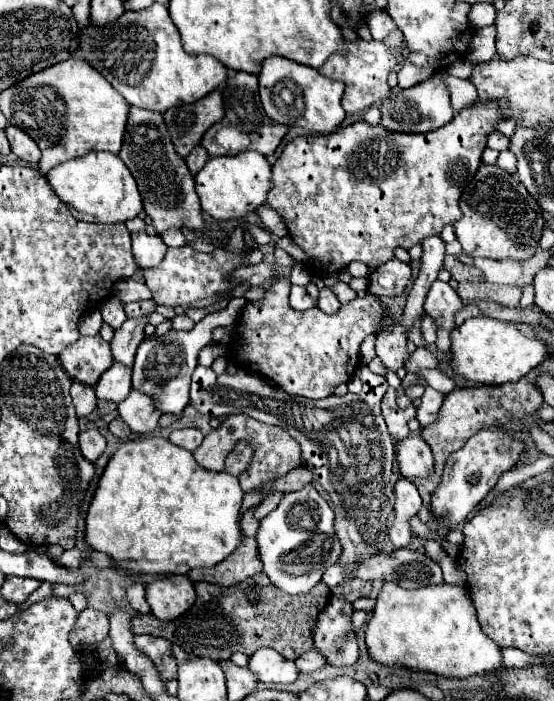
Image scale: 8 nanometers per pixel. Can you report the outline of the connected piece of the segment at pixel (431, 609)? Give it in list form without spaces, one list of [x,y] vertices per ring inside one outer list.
[[[384,583],[380,595],[376,597],[374,617],[366,627],[366,645],[370,657],[384,665],[402,665],[418,671],[432,671],[444,677],[470,677],[470,675],[484,675],[502,667],[502,653],[500,647],[482,633],[476,609],[472,599],[464,587],[456,585],[428,585],[420,589],[402,589],[396,583]]]

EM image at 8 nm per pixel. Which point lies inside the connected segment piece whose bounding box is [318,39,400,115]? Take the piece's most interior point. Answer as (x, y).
(364, 69)

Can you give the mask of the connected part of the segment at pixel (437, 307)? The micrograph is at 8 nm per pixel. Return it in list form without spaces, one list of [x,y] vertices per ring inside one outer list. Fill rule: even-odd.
[[[436,279],[428,291],[426,303],[424,303],[424,311],[436,319],[438,323],[438,339],[436,339],[436,347],[444,353],[450,351],[450,331],[454,329],[454,313],[460,311],[464,307],[462,299],[458,297],[458,293],[446,283]]]

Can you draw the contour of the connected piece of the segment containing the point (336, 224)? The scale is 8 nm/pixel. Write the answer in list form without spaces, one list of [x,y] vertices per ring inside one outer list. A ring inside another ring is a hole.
[[[476,101],[474,105],[458,111],[454,115],[454,119],[450,123],[446,123],[444,127],[436,129],[436,131],[428,131],[428,133],[420,133],[420,135],[414,135],[414,133],[390,133],[386,131],[384,127],[376,125],[376,127],[370,127],[366,125],[364,121],[358,121],[354,125],[348,125],[348,127],[342,127],[334,133],[328,133],[328,135],[310,135],[310,137],[296,137],[294,141],[290,141],[282,155],[278,157],[278,161],[274,163],[272,167],[272,189],[266,197],[266,205],[274,207],[282,217],[284,217],[284,223],[290,231],[290,237],[296,245],[300,245],[308,255],[310,255],[310,261],[306,263],[306,269],[310,273],[316,273],[320,277],[324,275],[330,275],[330,273],[338,273],[340,269],[344,269],[346,265],[350,265],[352,261],[362,261],[366,263],[370,269],[376,269],[378,265],[390,261],[394,257],[394,249],[396,247],[404,247],[404,249],[410,249],[414,247],[416,243],[422,243],[426,237],[430,235],[440,235],[442,227],[448,225],[448,223],[454,223],[460,219],[460,207],[458,207],[458,199],[464,191],[464,185],[468,185],[468,181],[476,175],[476,169],[480,165],[480,157],[482,157],[482,151],[486,149],[486,141],[488,141],[488,133],[490,131],[496,131],[496,125],[502,121],[502,111],[500,111],[500,105],[498,101]]]

